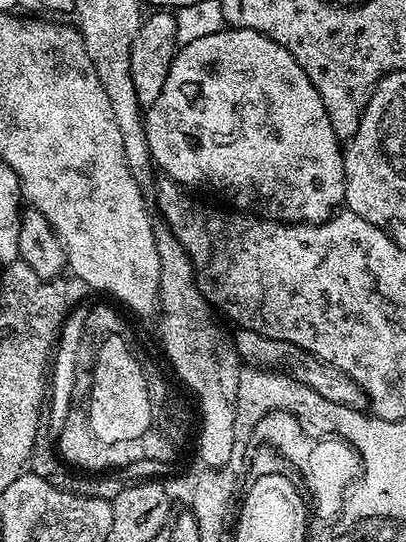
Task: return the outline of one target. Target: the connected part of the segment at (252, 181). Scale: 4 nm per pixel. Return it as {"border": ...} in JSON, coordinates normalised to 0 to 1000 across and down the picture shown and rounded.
{"border":[[[549,52],[537,63],[502,66],[480,77],[461,77],[431,98],[429,114],[414,133],[414,148],[404,148],[404,162],[384,185],[384,192],[365,197],[355,210],[360,227],[360,256],[372,293],[392,315],[399,314],[411,330],[436,336],[451,347],[468,343],[510,343],[517,351],[559,351],[586,365],[628,365],[645,378],[643,393],[658,404],[702,413],[771,413],[798,410],[835,386],[852,363],[852,321],[842,314],[845,271],[823,249],[818,229],[808,221],[808,207],[778,170],[778,162],[759,148],[759,140],[729,118],[729,111],[697,85],[680,81],[628,55],[589,55]]]}

